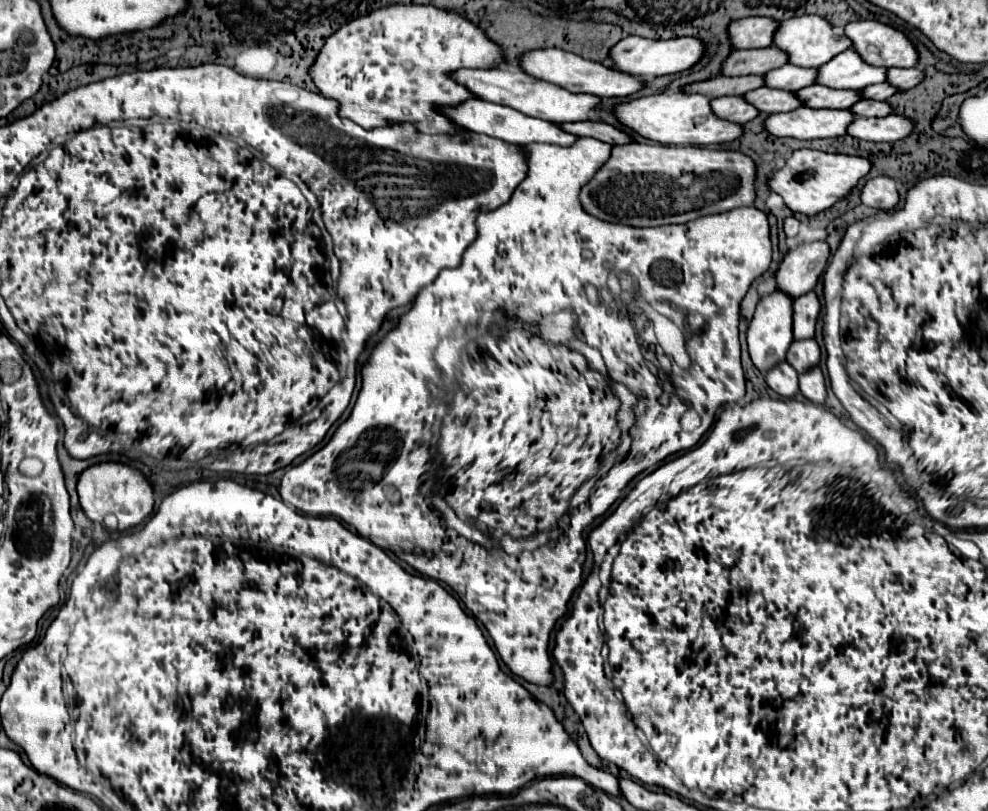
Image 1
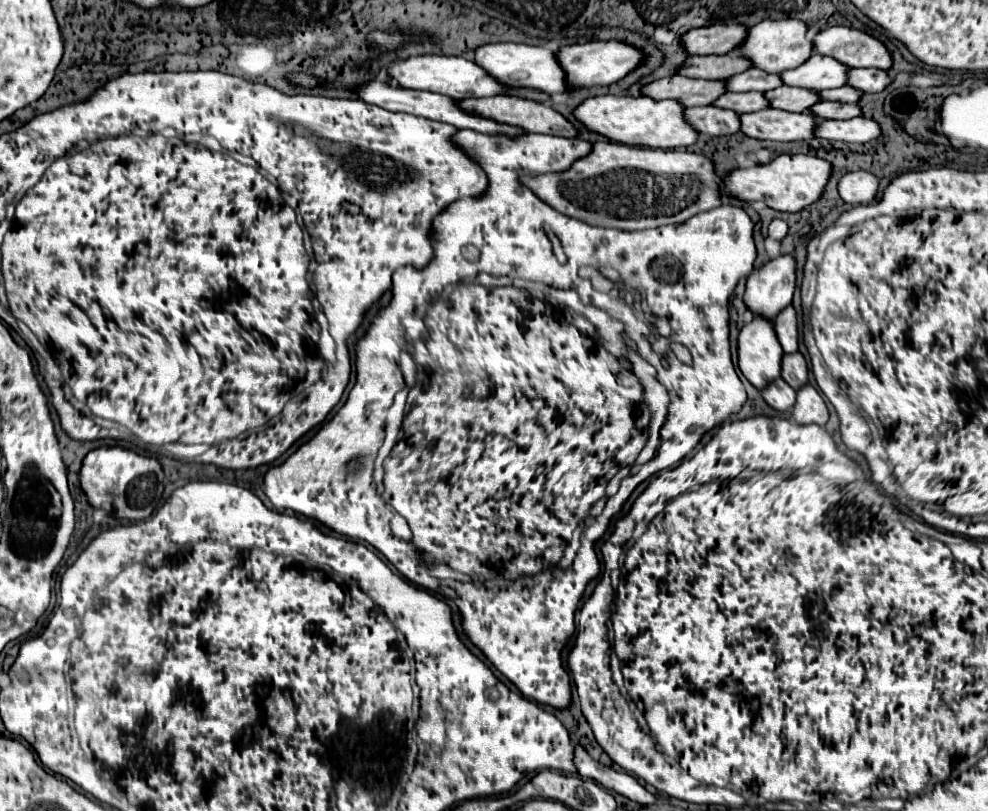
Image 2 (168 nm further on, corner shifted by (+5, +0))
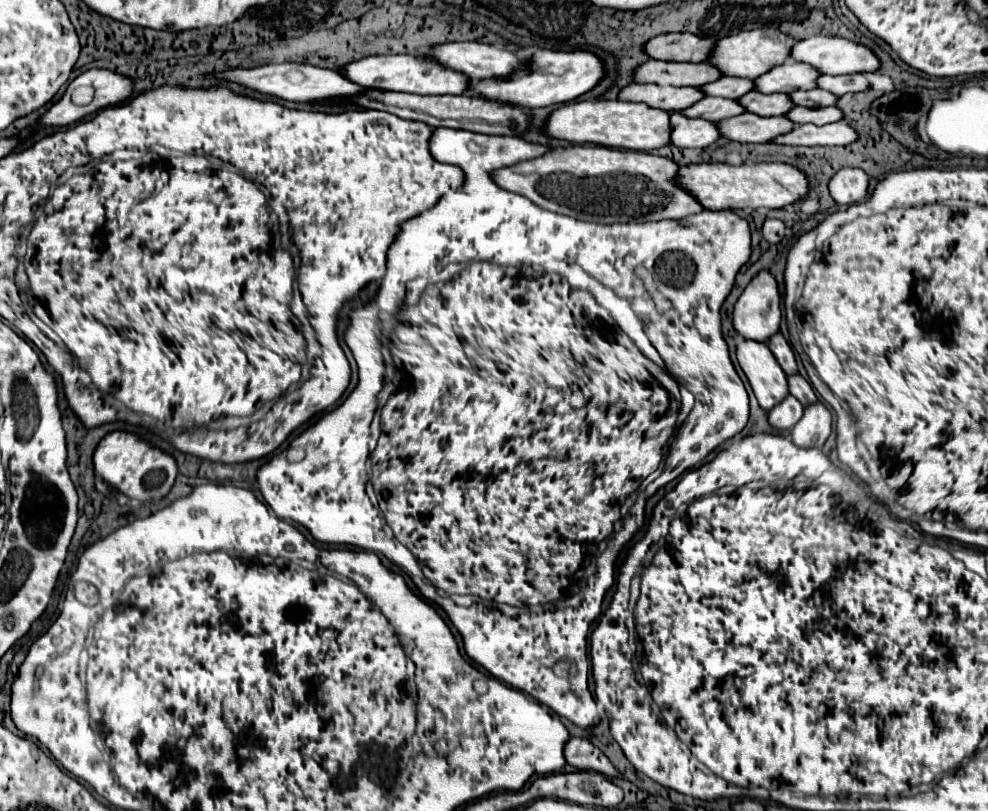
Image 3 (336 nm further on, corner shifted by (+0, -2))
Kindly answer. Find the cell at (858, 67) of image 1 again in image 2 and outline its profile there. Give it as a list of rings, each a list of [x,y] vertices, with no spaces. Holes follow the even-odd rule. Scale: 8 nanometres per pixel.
[[[814,53],[808,61],[804,61],[804,65],[798,65],[796,69],[786,69],[778,75],[784,85],[822,91],[846,85],[846,71],[848,67],[834,61],[832,57],[822,57]]]

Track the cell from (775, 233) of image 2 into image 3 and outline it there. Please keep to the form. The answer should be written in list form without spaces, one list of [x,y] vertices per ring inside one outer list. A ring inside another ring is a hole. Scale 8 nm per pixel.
[[[767,219],[765,225],[763,225],[763,229],[761,229],[761,233],[763,233],[763,237],[765,237],[769,243],[777,245],[777,243],[781,243],[781,239],[785,237],[785,223],[779,221],[779,219]]]

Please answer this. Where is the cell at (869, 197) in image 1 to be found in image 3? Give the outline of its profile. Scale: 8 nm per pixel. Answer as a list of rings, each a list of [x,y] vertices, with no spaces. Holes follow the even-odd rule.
[[[845,167],[837,171],[837,175],[833,175],[833,179],[829,181],[829,191],[839,205],[859,203],[869,193],[869,177],[861,169]]]

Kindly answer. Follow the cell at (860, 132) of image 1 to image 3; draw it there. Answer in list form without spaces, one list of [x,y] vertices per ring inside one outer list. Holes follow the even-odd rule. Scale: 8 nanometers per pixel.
[[[841,121],[829,125],[797,125],[789,135],[781,135],[781,139],[773,139],[773,143],[783,145],[849,145],[857,141],[857,131]]]

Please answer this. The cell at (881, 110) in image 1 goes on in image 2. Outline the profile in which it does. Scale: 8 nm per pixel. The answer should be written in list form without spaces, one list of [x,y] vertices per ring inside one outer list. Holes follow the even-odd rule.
[[[820,101],[812,109],[820,119],[854,119],[860,117],[860,107],[858,105],[842,105],[842,103],[830,103],[830,101]]]

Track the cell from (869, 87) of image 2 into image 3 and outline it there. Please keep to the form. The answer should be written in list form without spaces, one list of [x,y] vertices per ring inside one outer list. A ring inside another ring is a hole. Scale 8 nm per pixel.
[[[851,73],[851,75],[821,75],[821,79],[817,79],[817,87],[827,89],[841,97],[845,93],[867,91],[871,85],[863,73]]]

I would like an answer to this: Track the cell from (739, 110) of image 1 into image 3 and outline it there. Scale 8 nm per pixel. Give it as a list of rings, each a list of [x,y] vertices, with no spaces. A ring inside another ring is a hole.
[[[679,113],[671,115],[671,145],[675,147],[709,147],[721,137],[717,123],[691,119]]]

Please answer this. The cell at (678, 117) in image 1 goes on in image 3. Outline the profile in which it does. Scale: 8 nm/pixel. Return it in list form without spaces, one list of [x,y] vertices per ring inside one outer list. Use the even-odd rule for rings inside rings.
[[[619,99],[567,103],[551,113],[545,131],[551,137],[567,139],[571,143],[593,143],[593,145],[633,149],[633,151],[653,151],[653,149],[671,145],[671,125],[669,125],[667,111],[647,107],[645,103],[629,103]]]

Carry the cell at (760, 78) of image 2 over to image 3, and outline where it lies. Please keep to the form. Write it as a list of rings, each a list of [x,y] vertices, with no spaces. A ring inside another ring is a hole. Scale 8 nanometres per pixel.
[[[721,77],[713,83],[707,83],[707,87],[701,87],[705,95],[713,97],[727,97],[727,99],[741,99],[745,93],[755,89],[755,83],[745,77]]]

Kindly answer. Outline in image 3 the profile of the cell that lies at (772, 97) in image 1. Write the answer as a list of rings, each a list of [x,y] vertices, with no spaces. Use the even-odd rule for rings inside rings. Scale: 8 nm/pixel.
[[[705,97],[701,103],[695,103],[689,107],[689,111],[681,111],[689,117],[701,117],[709,121],[723,121],[735,115],[745,113],[745,107],[737,99],[725,99],[725,97]]]

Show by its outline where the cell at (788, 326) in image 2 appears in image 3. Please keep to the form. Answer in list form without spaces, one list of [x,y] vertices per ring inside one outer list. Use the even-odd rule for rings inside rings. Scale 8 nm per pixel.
[[[779,331],[779,333],[775,333],[775,335],[767,341],[767,345],[769,345],[769,349],[771,349],[771,351],[773,351],[773,355],[777,357],[777,361],[779,361],[779,365],[781,365],[781,369],[783,369],[787,375],[797,373],[795,353],[793,353],[793,349],[791,349],[789,341],[785,339],[785,335],[783,335],[781,331]]]

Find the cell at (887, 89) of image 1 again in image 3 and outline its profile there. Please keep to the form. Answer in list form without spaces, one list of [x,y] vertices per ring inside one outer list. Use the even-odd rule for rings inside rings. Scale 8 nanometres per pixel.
[[[811,89],[811,91],[795,91],[791,93],[793,103],[803,105],[803,107],[829,107],[829,105],[837,105],[839,97],[825,91],[825,89]]]

